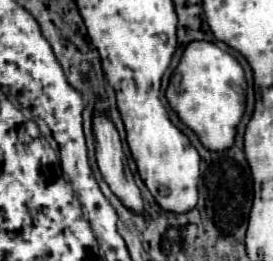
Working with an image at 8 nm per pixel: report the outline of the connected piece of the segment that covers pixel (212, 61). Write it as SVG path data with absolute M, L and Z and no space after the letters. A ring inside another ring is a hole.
M193 41L187 45L179 67L170 77L166 98L179 119L199 137L205 149L225 151L235 141L237 125L245 111L245 91L247 79L235 57L219 49L215 43Z

